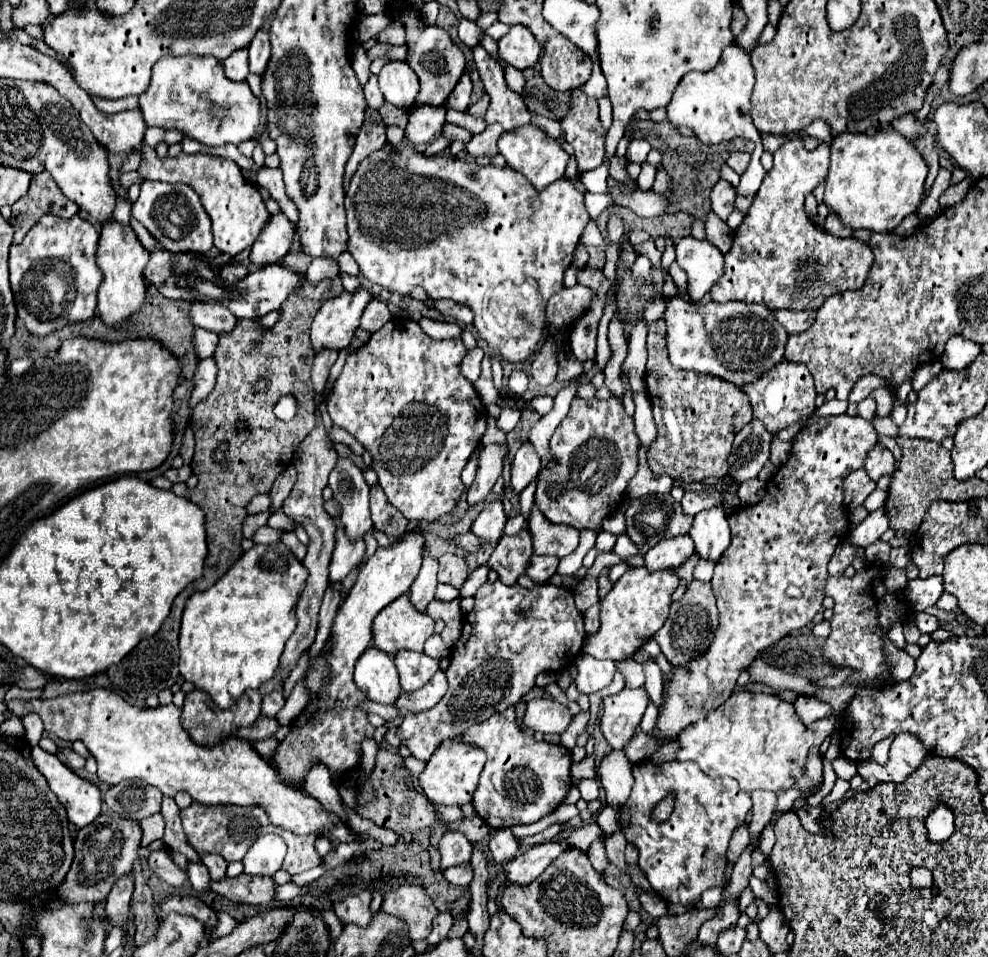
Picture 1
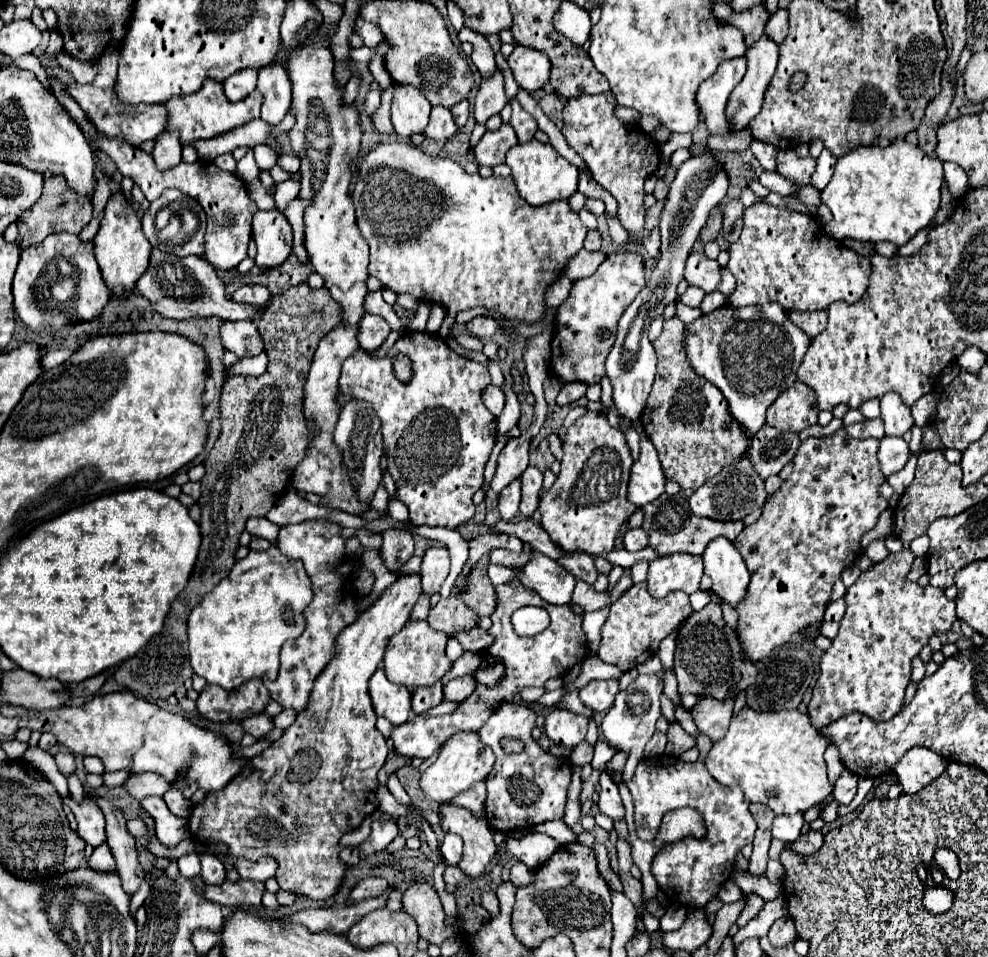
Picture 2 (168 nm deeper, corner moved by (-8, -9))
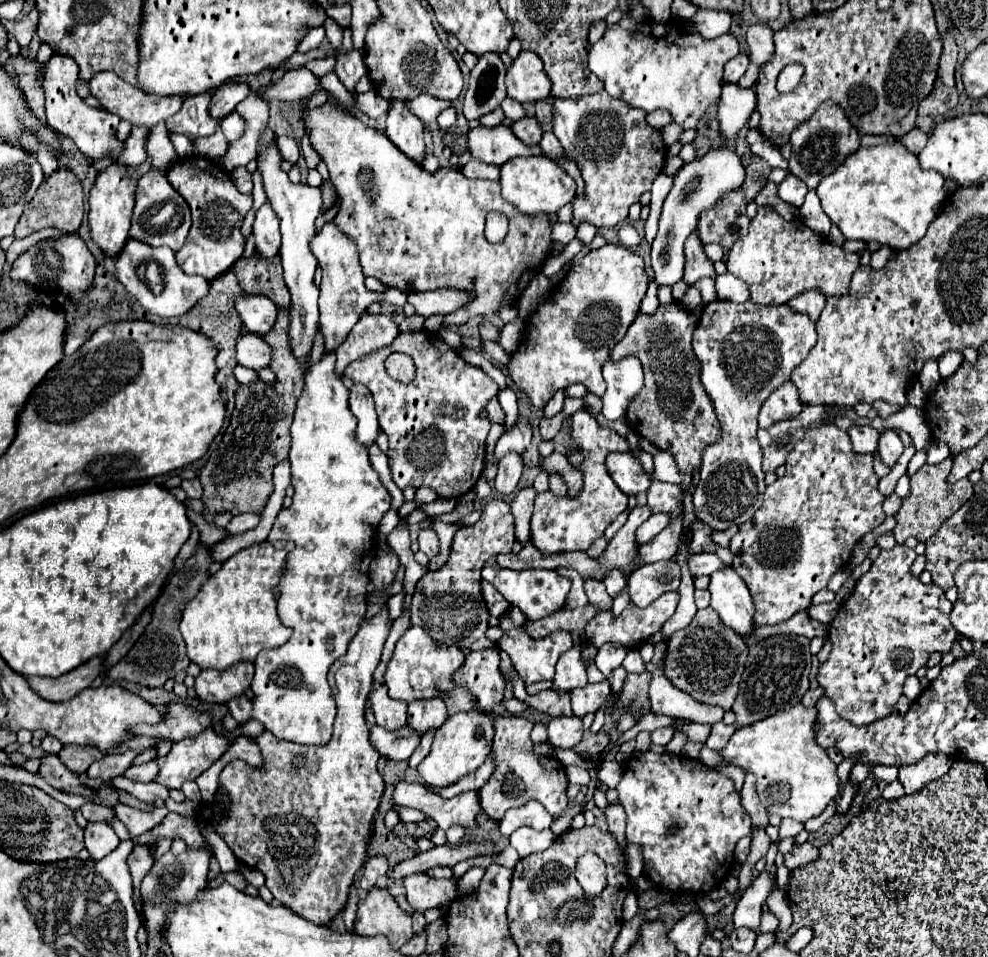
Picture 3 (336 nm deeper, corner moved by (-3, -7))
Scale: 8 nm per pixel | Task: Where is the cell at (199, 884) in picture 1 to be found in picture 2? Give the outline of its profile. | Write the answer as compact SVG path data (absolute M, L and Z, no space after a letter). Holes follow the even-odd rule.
M193 852L193 854L187 854L187 856L181 856L177 860L177 866L179 866L179 872L181 876L185 878L197 878L201 874L201 866L199 866L199 856Z

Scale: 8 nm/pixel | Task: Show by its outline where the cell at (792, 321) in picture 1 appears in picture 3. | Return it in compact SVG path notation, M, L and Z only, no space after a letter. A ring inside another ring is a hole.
M806 290L804 294L798 294L796 298L792 298L792 302L788 302L788 306L792 306L792 310L810 314L812 322L816 322L824 308L824 294L820 294L818 290Z

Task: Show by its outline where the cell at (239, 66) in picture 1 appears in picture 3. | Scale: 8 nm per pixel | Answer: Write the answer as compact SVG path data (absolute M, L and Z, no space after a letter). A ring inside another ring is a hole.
M228 82L228 84L222 84L212 100L210 100L210 106L208 106L208 112L212 114L212 118L216 120L222 120L226 118L230 112L234 112L236 104L240 100L244 100L246 96L250 94L250 86L246 84L238 84L238 82Z

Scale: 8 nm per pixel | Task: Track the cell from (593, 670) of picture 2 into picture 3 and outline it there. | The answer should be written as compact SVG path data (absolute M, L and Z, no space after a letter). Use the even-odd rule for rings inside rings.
M619 666L618 668L613 670L609 682L614 694L618 694L618 690L622 690L622 686L624 686L624 680L626 680L626 676L627 672L622 666Z

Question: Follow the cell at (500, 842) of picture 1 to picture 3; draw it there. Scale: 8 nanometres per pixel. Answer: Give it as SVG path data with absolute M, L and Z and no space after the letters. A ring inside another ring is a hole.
M518 828L512 836L510 836L510 844L516 848L518 856L524 858L528 854L546 850L552 842L554 842L554 834L550 830L534 830L534 828Z

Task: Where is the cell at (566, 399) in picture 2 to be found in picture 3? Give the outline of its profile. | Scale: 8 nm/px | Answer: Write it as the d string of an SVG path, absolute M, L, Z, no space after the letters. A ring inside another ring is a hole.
M560 390L560 392L556 392L556 394L550 398L550 402L544 406L544 416L546 416L546 418L556 416L556 414L562 410L562 406L564 406L564 392Z

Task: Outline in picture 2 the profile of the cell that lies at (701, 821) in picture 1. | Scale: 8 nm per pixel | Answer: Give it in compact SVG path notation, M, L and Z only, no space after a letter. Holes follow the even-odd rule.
M665 754L643 758L627 786L635 804L635 834L645 842L653 842L657 838L661 818L669 810L689 806L703 816L707 828L705 838L687 836L675 844L665 844L655 854L651 866L651 874L671 902L685 908L703 908L717 896L721 884L731 876L735 854L755 836L757 822L751 816L749 800L739 786L717 784L717 780L705 772L701 762L687 764L675 756Z

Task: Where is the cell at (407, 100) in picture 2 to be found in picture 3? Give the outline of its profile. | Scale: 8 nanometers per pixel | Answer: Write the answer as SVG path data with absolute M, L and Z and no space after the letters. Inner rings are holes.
M392 102L386 120L386 136L402 154L406 154L410 160L414 160L420 166L426 154L422 130L424 130L422 122L414 114L408 114L404 102Z

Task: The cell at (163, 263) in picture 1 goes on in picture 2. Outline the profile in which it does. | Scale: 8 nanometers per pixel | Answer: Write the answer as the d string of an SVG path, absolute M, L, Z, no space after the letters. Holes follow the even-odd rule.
M153 248L151 262L147 272L139 278L137 288L143 296L147 296L153 304L153 308L165 316L175 320L195 318L195 316L219 316L223 320L259 320L267 308L257 308L253 304L235 304L235 300L229 300L225 294L225 286L217 272L205 274L205 264L209 264L203 256L187 256L177 258L173 254L165 254L159 248Z

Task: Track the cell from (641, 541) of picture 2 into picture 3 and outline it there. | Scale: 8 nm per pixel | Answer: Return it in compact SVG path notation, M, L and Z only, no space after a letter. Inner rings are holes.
M662 512L662 514L652 514L652 516L638 528L638 532L636 532L636 542L638 542L638 544L650 542L656 534L660 534L660 532L668 526L670 518L672 518L672 514L666 514L666 512Z

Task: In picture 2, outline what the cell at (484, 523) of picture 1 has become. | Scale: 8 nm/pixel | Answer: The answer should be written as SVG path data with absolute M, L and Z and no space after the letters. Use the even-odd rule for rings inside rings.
M513 480L513 484L509 484L505 488L505 492L499 494L499 514L501 520L509 522L517 516L519 512L519 498L521 498L521 482Z

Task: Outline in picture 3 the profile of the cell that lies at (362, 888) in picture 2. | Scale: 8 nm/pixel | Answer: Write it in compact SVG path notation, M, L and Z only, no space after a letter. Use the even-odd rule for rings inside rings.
M376 856L376 858L368 858L368 862L362 868L362 876L360 876L360 888L362 890L370 890L376 886L378 878L384 876L388 872L388 860L386 856Z

